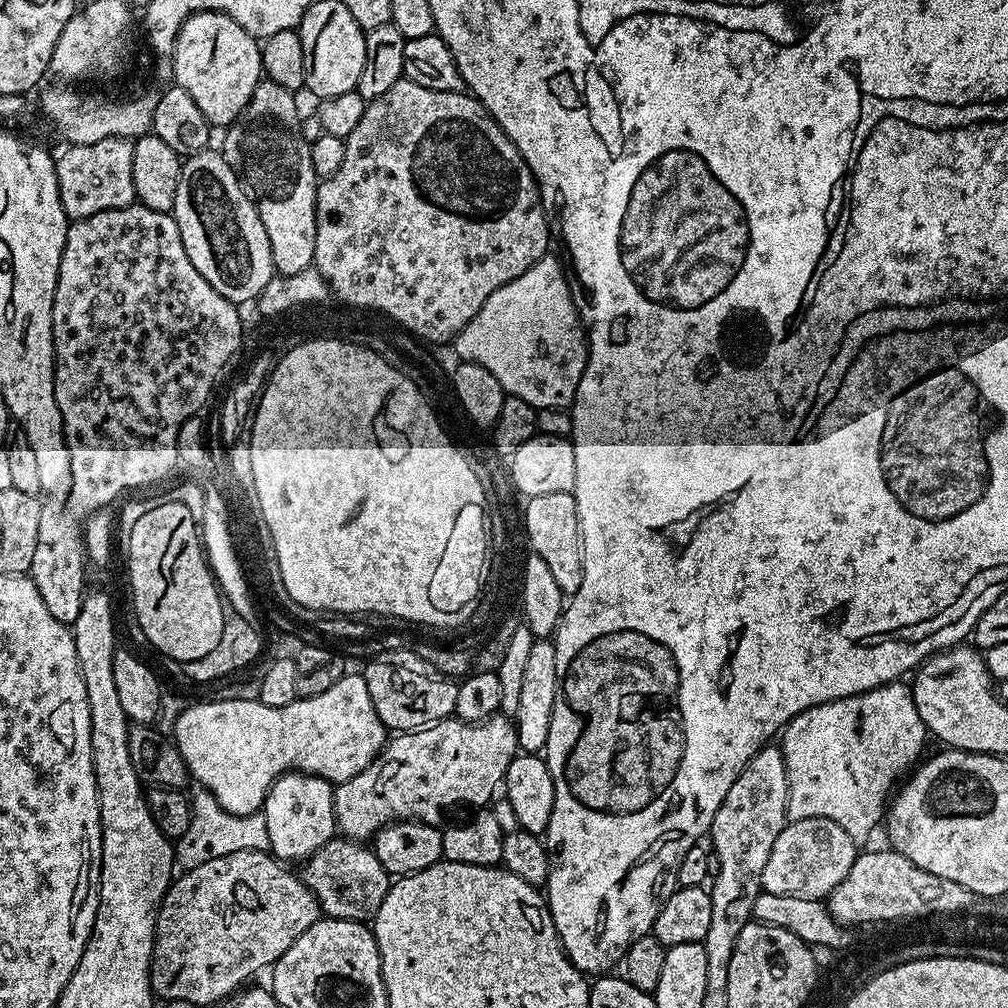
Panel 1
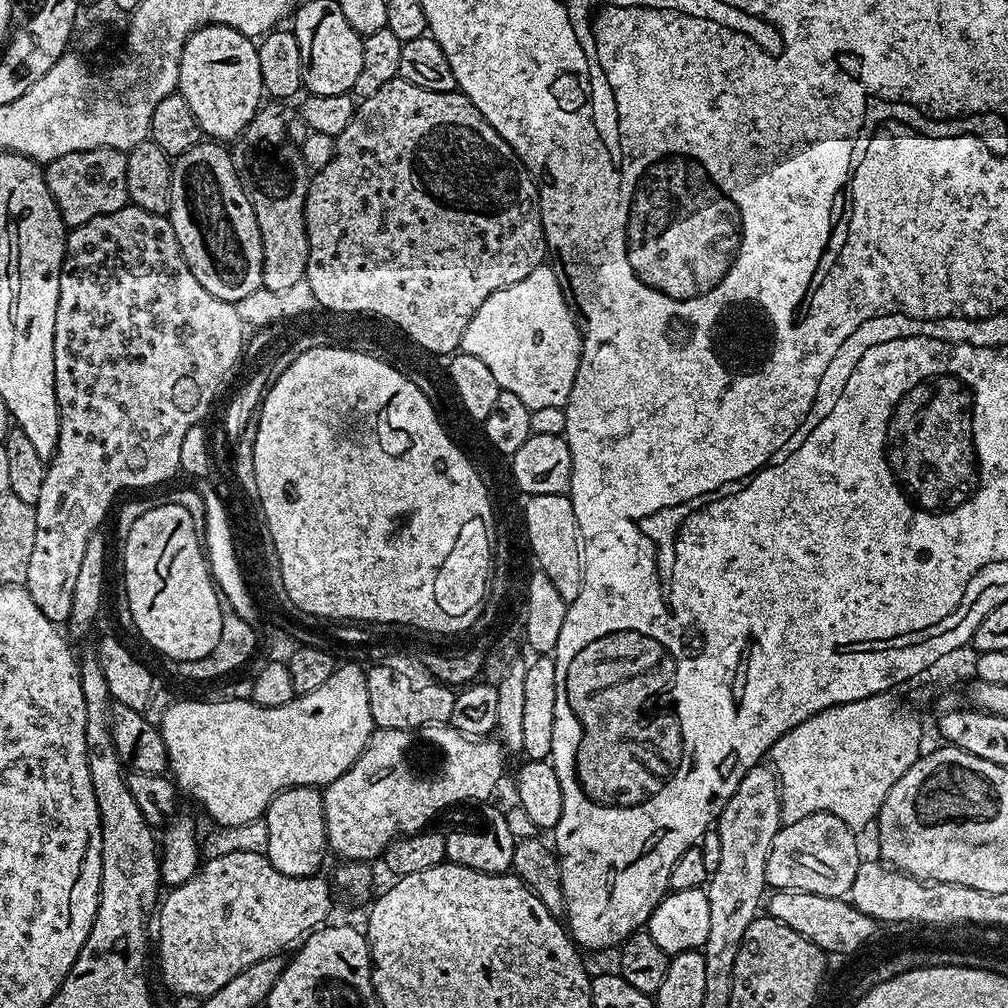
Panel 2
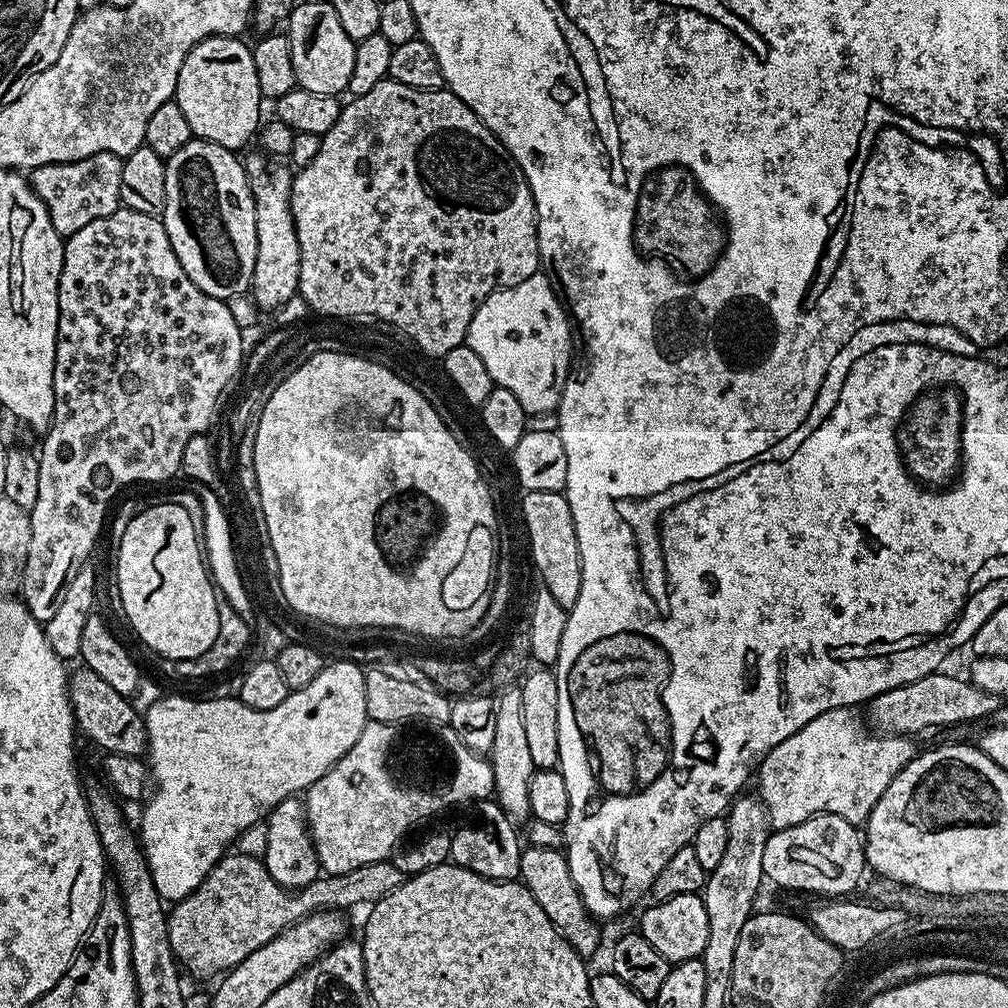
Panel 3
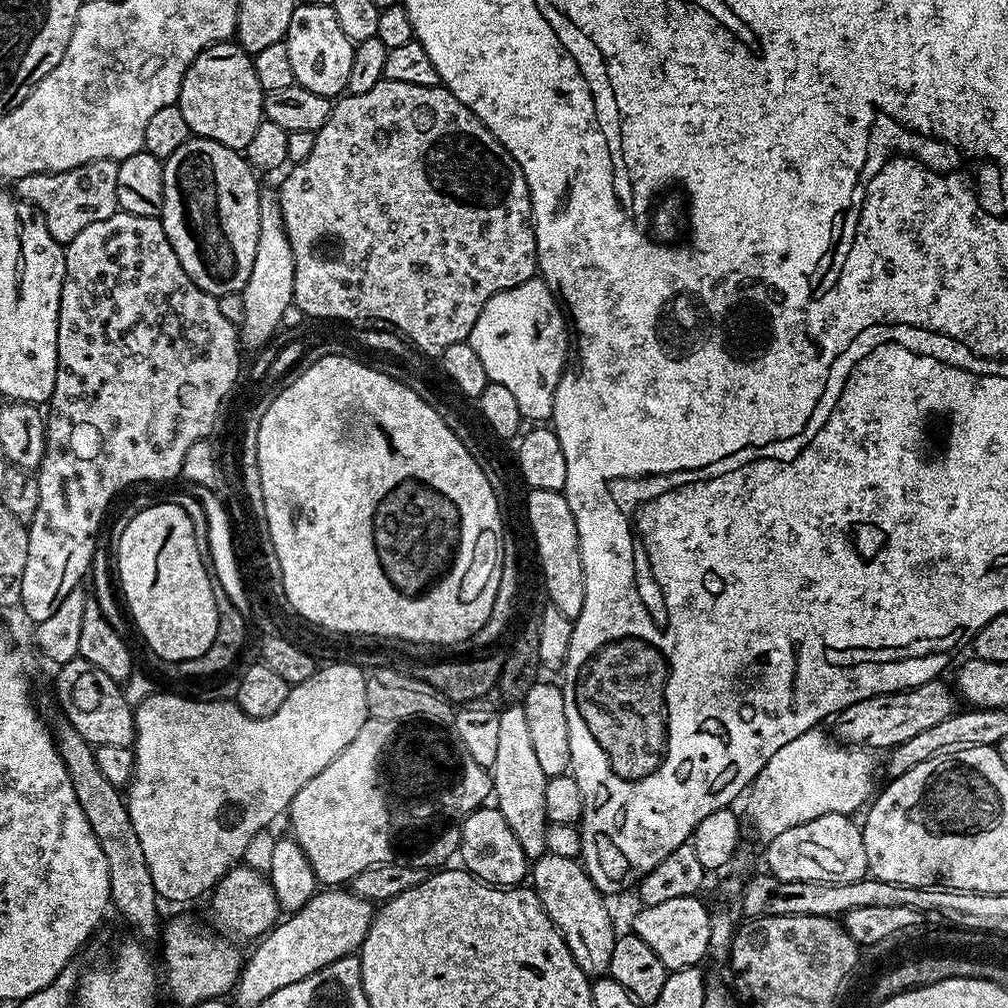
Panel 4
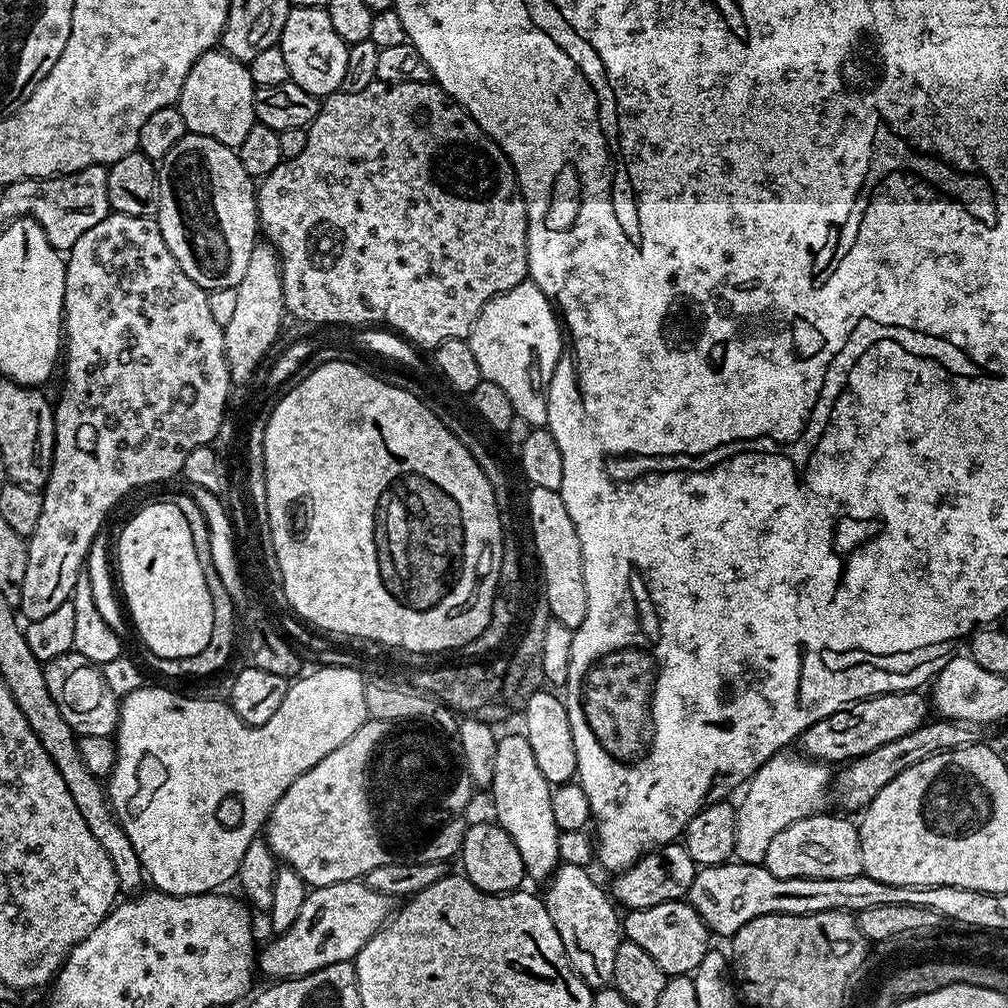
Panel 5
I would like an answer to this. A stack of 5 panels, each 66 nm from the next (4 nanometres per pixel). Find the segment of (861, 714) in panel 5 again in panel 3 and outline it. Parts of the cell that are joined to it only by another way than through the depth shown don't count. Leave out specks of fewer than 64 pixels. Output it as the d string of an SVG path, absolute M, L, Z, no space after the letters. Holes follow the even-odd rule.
M937 670L906 686L886 690L867 701L866 720L877 733L912 738L915 737L915 732L924 732L927 728L968 724L971 720L987 721L1000 709L1001 703L1001 697L974 686L971 679L947 676L944 670Z

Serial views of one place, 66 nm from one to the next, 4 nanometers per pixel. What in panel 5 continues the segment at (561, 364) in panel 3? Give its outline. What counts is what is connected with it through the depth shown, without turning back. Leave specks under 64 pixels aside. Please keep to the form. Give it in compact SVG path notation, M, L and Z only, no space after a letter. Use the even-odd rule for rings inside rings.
M531 279L522 281L518 286L498 294L480 311L480 317L474 322L472 335L467 339L468 345L474 350L474 358L478 358L480 375L483 379L494 382L494 386L506 393L510 398L510 406L516 415L526 418L533 428L543 428L550 420L550 393L548 387L552 381L554 370L558 366L562 347L562 324L553 301L538 290Z

